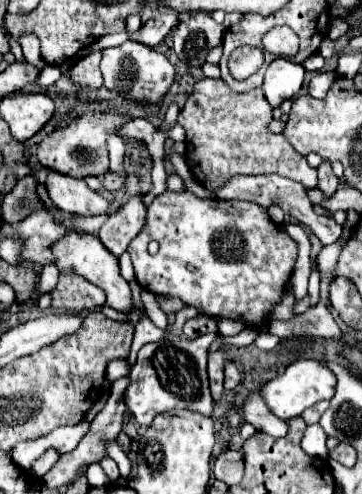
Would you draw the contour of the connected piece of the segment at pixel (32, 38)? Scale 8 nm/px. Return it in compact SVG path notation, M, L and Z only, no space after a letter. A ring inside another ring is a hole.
M22 34L20 38L18 38L18 42L20 42L20 46L22 46L22 50L24 50L24 58L26 58L26 62L30 62L30 64L34 64L36 68L44 68L46 66L46 62L42 60L42 56L40 56L40 40L38 40L38 36L36 34Z

